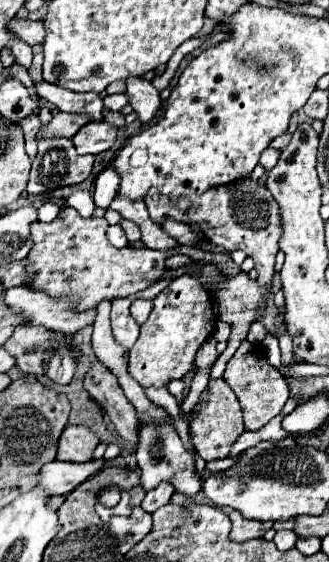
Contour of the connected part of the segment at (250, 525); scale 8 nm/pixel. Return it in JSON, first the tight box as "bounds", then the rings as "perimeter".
{"bounds":[230,510,272,542],"perimeter":[[[238,510],[230,514],[232,520],[232,532],[230,538],[234,542],[246,542],[252,538],[262,538],[266,530],[272,528],[272,522],[258,522],[258,520],[246,520]]]}

